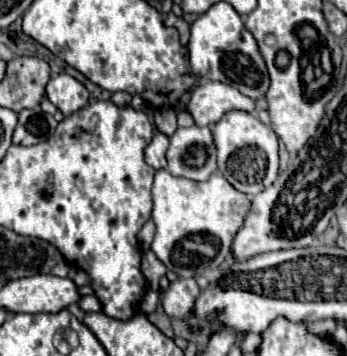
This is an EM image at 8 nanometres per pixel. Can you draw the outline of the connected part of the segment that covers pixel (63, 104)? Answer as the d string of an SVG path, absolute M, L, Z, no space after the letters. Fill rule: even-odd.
M66 73L56 75L48 81L46 95L64 115L72 115L88 103L88 89Z

